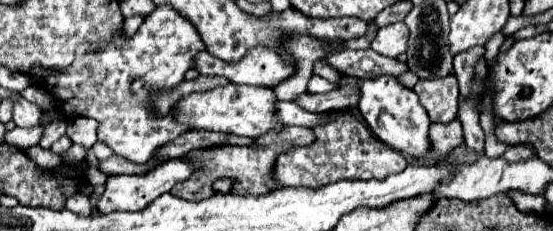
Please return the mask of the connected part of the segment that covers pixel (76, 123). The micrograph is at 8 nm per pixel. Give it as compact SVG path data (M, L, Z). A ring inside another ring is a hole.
M74 118L68 122L68 138L74 144L80 144L88 150L86 160L88 160L88 168L98 168L98 158L92 154L92 146L96 144L96 130L98 130L98 122L90 120L90 118Z

